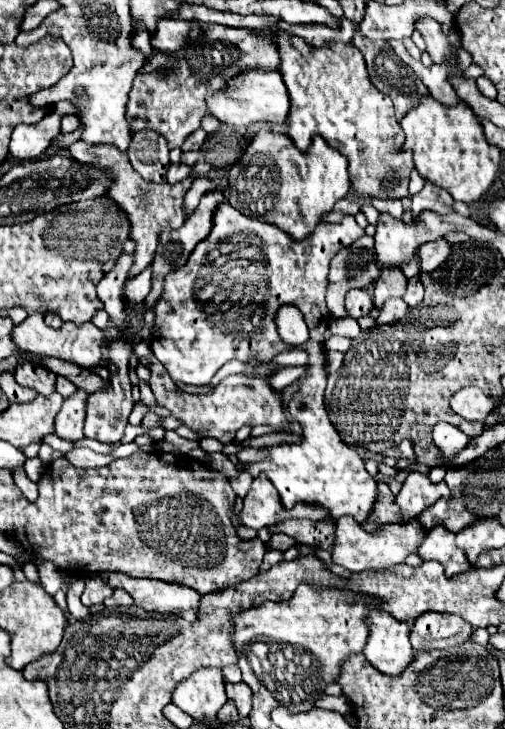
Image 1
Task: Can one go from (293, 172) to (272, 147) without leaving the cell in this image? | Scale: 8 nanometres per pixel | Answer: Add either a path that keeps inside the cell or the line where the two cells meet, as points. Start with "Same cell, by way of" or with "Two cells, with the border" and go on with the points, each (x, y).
Same cell, by way of (283, 163)

